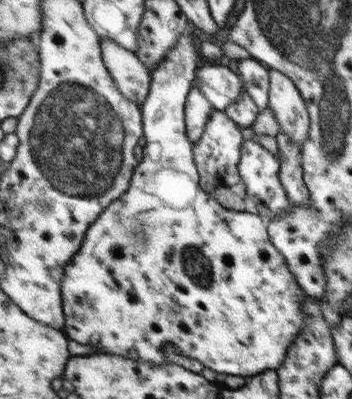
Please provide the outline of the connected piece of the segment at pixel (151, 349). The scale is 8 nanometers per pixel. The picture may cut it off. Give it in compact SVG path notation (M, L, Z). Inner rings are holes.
M187 31L179 38L178 45L168 53L165 61L161 62L159 68L152 73L153 79L149 95L141 105L146 140L143 159L135 168L127 193L122 194L118 200L107 206L100 214L100 218L95 220L91 228L88 229L88 238L84 240L84 246L80 247L80 254L76 254L76 258L72 258L74 264L67 266L68 270L63 280L63 309L66 318L63 331L70 339L86 346L93 346L98 353L116 354L132 360L151 362L151 364L172 363L167 359L165 346L173 344L180 354L199 360L205 367L216 370L220 374L241 376L247 379L252 375L262 373L263 370L276 370L283 364L288 348L301 333L300 329L303 329L305 314L303 314L301 306L306 295L295 282L294 275L286 265L283 255L272 244L270 236L267 234L267 221L258 214L228 210L228 207L222 206L216 197L204 191L199 166L195 163L194 144L187 135L186 114L187 98L197 78L198 57L200 56L196 52L196 44L192 40L190 31ZM174 306L179 307L180 315L178 315L178 311L174 310Z

